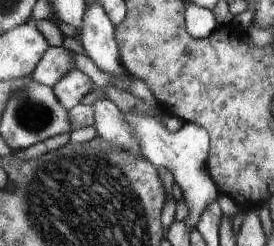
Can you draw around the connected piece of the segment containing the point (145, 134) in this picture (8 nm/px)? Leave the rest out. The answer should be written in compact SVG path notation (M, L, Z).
M124 113L124 119L132 127L132 135L140 143L140 151L144 158L159 169L168 169L174 180L180 186L184 199L188 203L188 217L182 221L186 229L196 229L199 224L200 215L205 212L208 205L217 201L219 195L218 187L205 170L208 157L210 156L210 135L203 126L196 123L184 122L176 132L166 129L162 121L156 117L144 117L140 113Z

